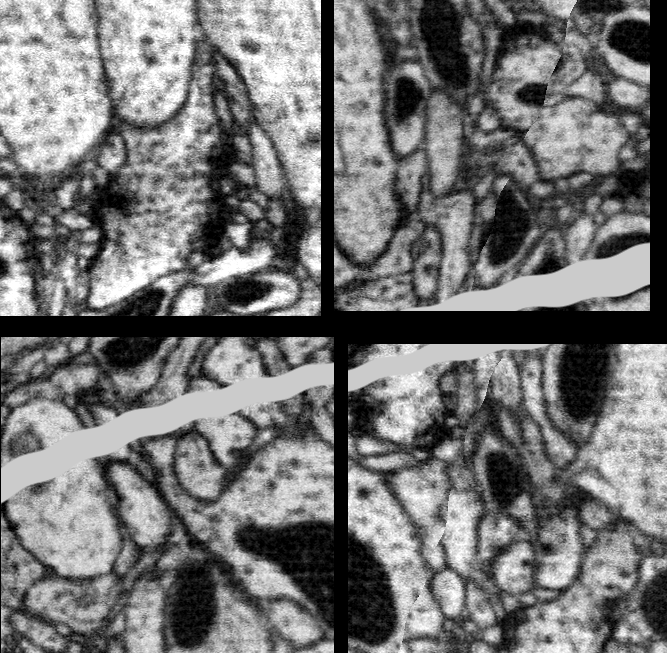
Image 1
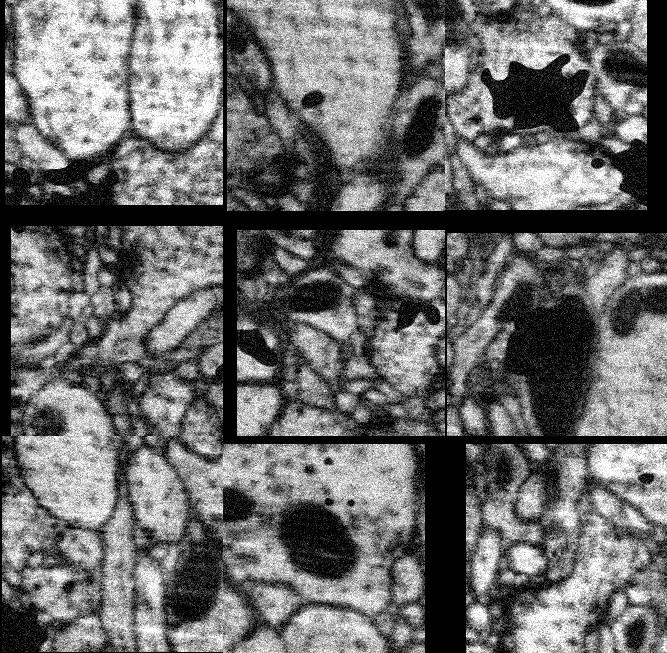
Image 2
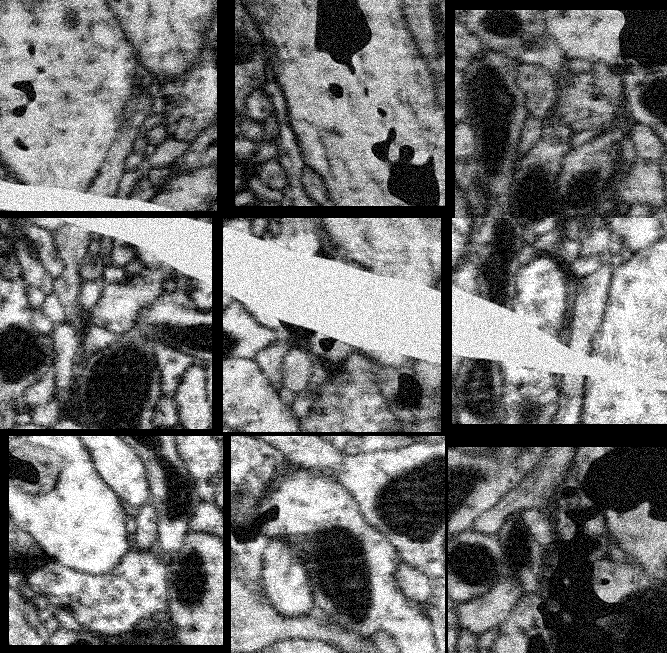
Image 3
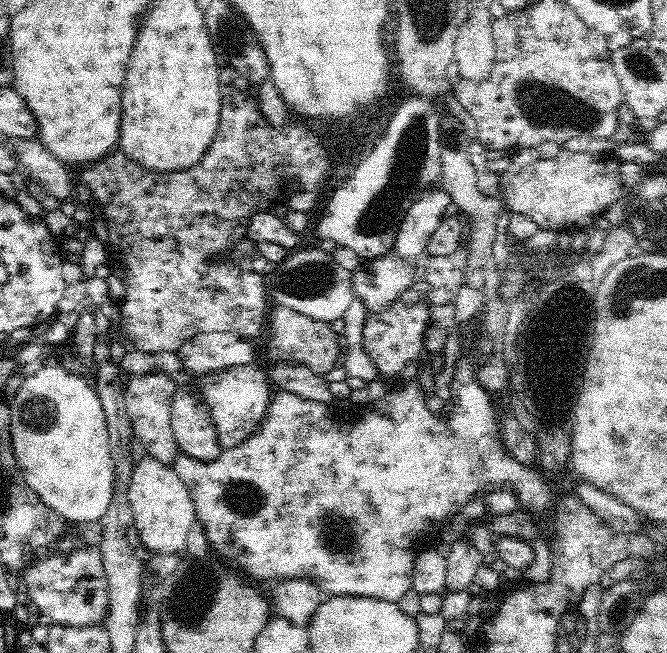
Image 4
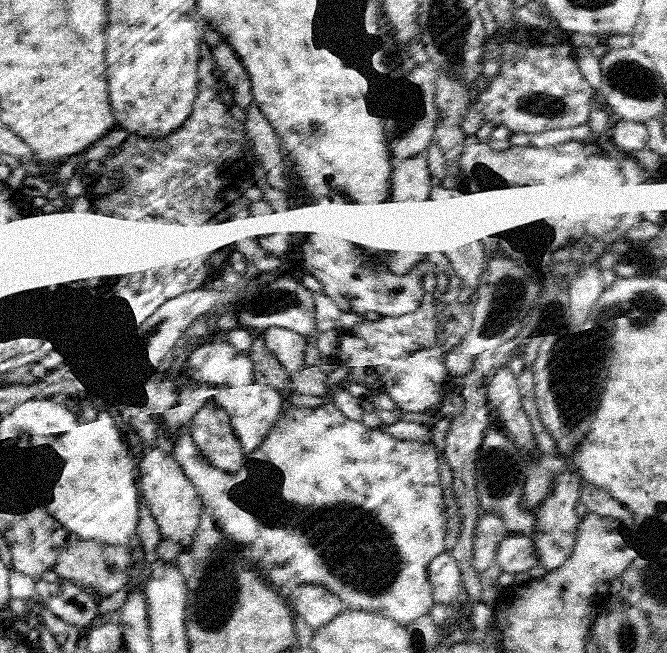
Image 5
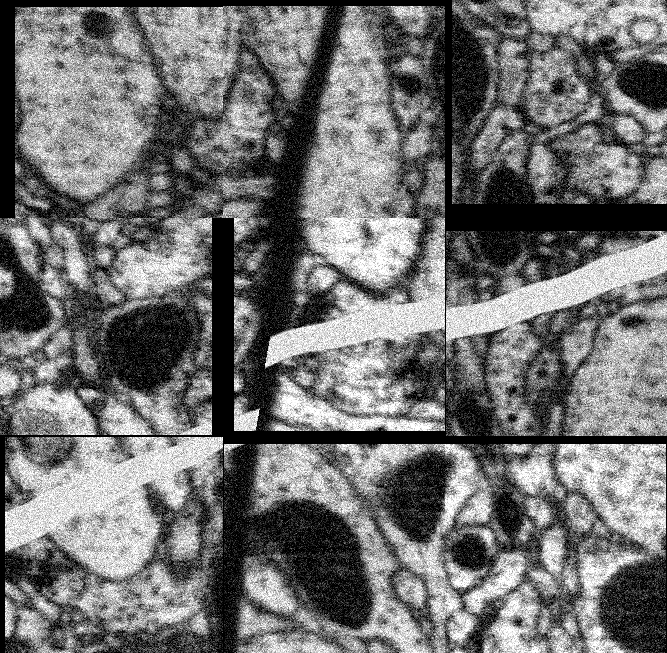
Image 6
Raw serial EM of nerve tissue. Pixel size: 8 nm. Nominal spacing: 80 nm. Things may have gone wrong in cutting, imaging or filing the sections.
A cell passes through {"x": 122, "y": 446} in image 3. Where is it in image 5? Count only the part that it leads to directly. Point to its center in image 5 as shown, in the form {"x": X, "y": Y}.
{"x": 171, "y": 496}

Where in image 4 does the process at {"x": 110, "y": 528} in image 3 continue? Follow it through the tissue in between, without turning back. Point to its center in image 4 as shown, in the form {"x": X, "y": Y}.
{"x": 60, "y": 440}

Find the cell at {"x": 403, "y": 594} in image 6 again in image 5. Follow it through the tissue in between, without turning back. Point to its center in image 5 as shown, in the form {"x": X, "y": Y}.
{"x": 446, "y": 582}

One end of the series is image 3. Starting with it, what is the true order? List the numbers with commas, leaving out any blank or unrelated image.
3, 6, 1, 5, 2, 4

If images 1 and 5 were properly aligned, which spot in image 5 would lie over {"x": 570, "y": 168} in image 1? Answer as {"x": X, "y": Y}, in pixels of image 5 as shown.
{"x": 572, "y": 235}

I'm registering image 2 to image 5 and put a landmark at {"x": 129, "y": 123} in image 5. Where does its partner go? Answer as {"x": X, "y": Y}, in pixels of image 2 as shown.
{"x": 153, "y": 123}

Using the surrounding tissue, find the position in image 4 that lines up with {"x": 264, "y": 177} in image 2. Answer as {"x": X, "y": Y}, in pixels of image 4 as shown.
{"x": 260, "y": 185}

